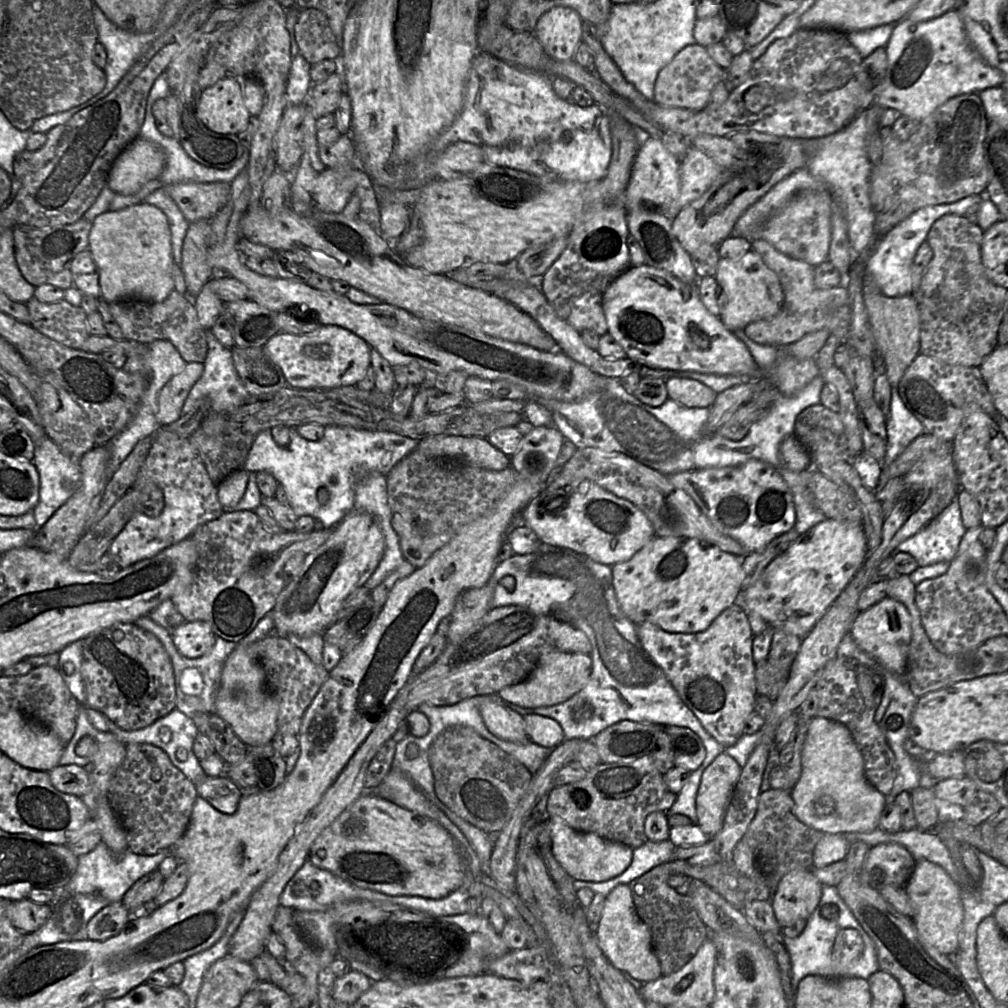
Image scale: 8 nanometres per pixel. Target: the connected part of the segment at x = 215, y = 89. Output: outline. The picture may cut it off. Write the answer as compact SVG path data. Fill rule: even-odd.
M227 75L204 89L199 99L198 115L214 132L238 134L243 131L251 114L245 106L240 79Z

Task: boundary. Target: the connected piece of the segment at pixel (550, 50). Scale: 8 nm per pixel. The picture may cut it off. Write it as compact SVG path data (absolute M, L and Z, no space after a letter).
M554 6L540 16L533 34L551 58L571 60L583 42L582 23L575 9Z

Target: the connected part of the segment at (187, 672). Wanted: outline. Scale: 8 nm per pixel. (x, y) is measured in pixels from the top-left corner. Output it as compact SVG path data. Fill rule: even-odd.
M149 615L138 618L134 624L154 634L170 657L175 676L176 709L191 719L199 712L215 712L215 696L220 685L222 669L227 657L236 648L237 643L217 636L215 644L207 654L199 658L187 658L179 653L168 631L155 623Z

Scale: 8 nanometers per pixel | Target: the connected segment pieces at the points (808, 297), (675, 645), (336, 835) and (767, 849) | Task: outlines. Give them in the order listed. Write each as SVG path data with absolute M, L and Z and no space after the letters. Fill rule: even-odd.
M763 239L751 241L751 249L777 274L784 292L784 302L774 317L749 323L744 329L748 338L759 344L782 347L797 342L811 332L828 329L831 334L845 337L843 343L848 345L846 337L852 322L852 308L847 287L818 288L814 282L813 266L781 253Z
M733 603L706 630L694 634L668 633L649 622L636 625L636 632L643 649L661 668L680 699L693 712L705 730L725 749L734 745L744 734L745 721L754 711L757 695L755 662L752 654L754 635L746 612Z
M367 790L322 830L311 846L309 860L360 888L392 896L441 899L457 890L464 877L462 857L456 843L441 824Z
M770 788L760 793L755 816L741 840L752 850L760 871L774 893L781 878L789 871L813 867L814 848L822 836L823 832L797 819L790 791Z

